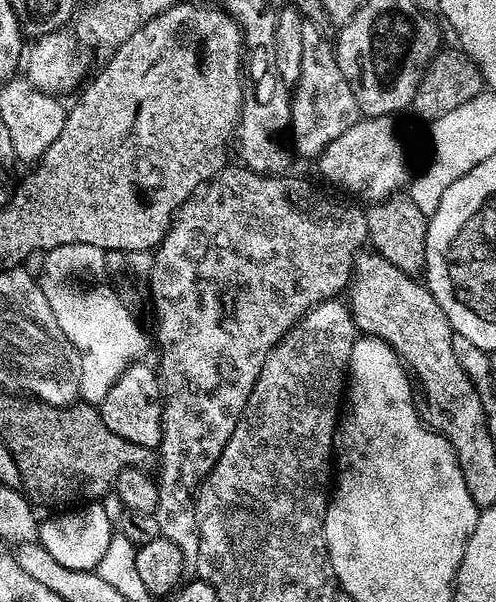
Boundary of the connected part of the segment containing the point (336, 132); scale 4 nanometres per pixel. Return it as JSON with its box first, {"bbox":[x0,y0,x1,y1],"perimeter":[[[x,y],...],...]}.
{"bbox":[289,22,361,158],"perimeter":[[[306,22],[301,26],[301,72],[290,93],[289,136],[295,139],[294,151],[310,158],[320,156],[335,138],[340,138],[361,119],[353,90],[349,90],[349,82],[345,82],[341,66],[337,66],[335,49],[323,36],[326,35],[317,26]]]}

